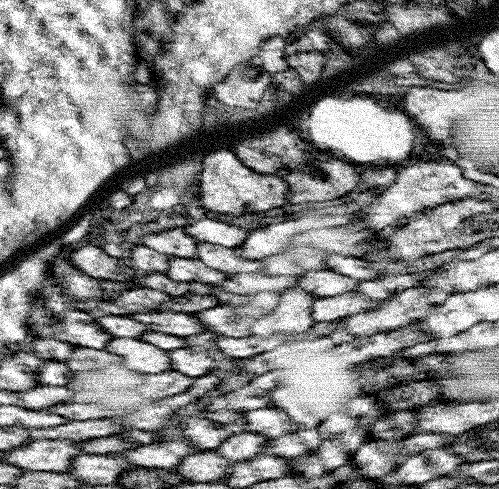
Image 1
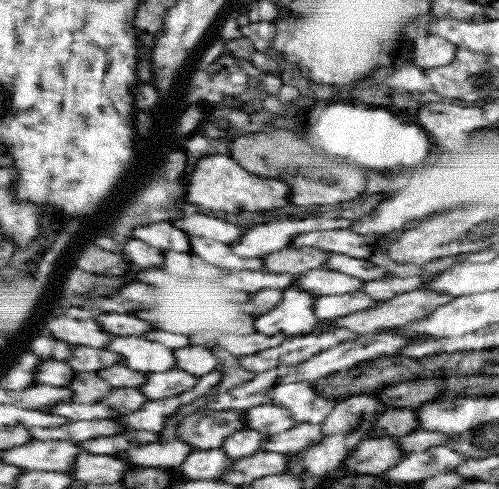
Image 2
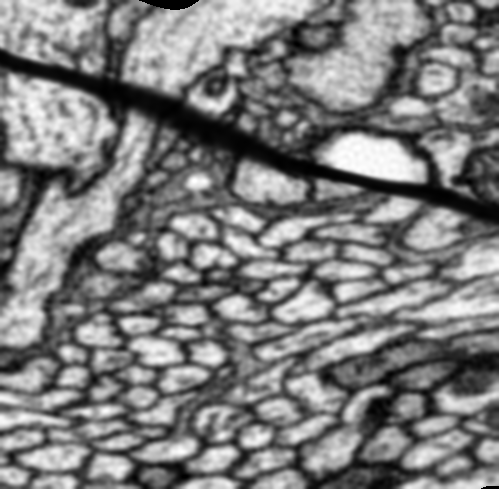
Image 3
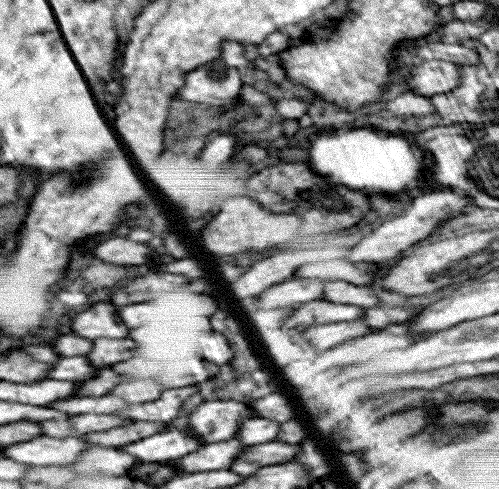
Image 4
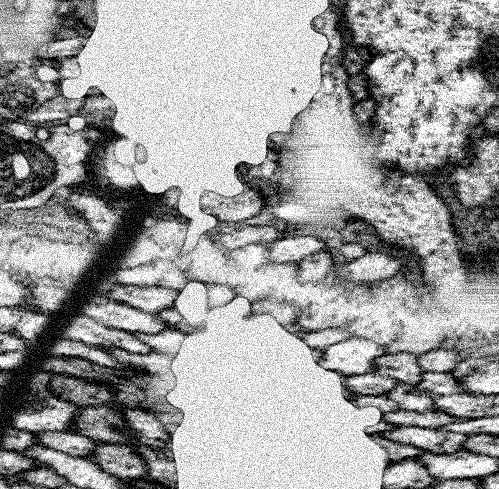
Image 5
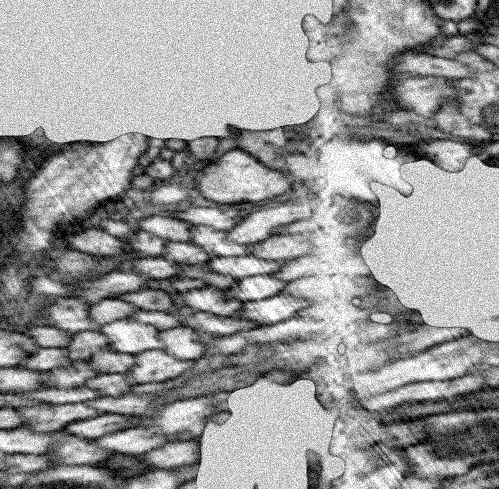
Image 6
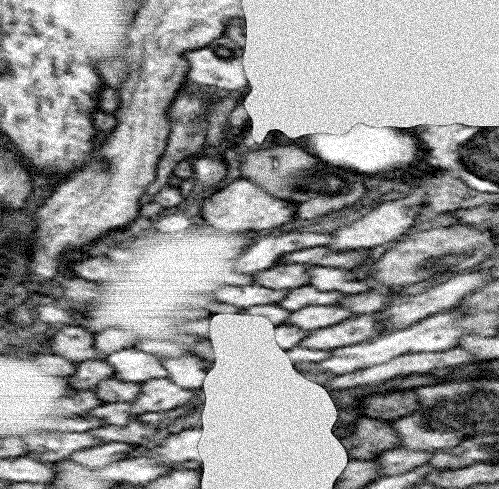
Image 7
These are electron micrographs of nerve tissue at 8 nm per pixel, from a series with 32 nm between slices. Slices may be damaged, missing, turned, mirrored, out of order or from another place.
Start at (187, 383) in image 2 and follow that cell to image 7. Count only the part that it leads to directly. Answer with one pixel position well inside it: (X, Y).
(157, 395)

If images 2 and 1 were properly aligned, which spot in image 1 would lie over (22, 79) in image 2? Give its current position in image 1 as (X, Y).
(14, 66)

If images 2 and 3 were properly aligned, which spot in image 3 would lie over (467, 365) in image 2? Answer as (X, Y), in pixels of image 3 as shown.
(488, 344)

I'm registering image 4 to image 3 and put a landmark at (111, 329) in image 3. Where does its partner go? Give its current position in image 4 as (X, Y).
(119, 318)

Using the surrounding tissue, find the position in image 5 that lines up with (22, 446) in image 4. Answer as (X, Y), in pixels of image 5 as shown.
(477, 459)

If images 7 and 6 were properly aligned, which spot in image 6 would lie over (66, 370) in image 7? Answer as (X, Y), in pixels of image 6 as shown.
(59, 342)

